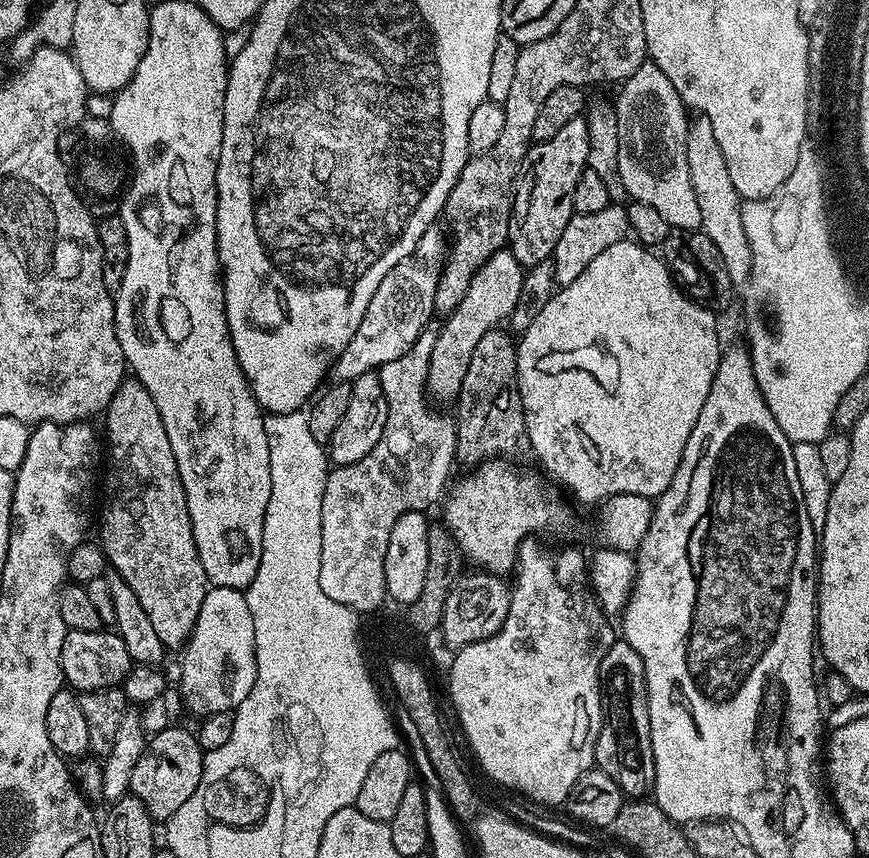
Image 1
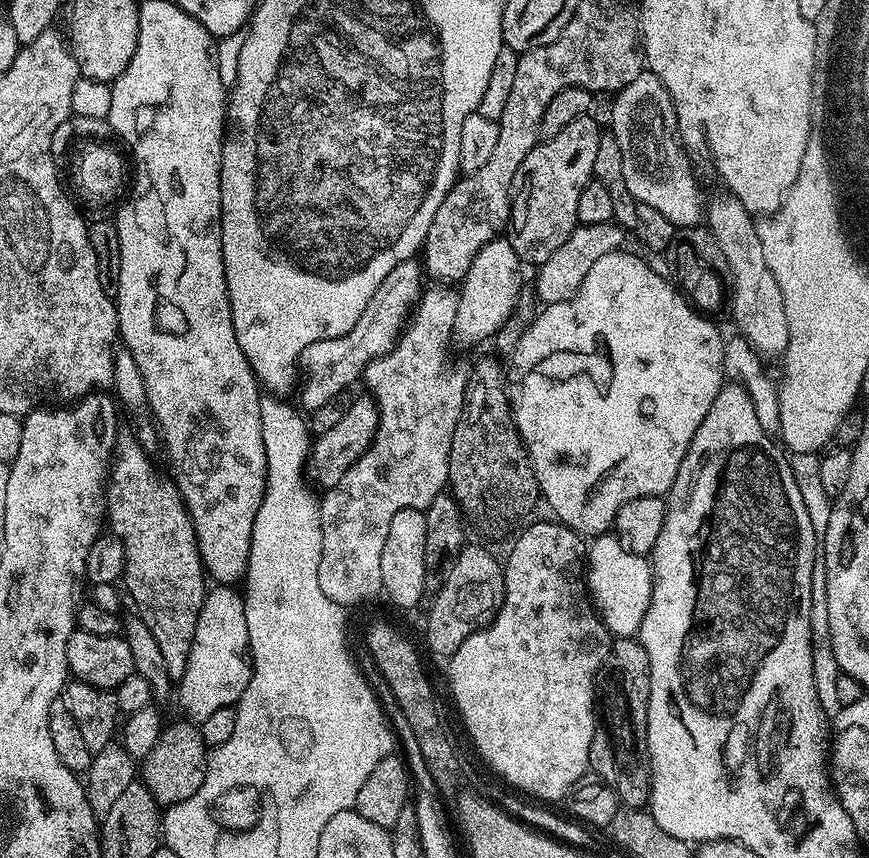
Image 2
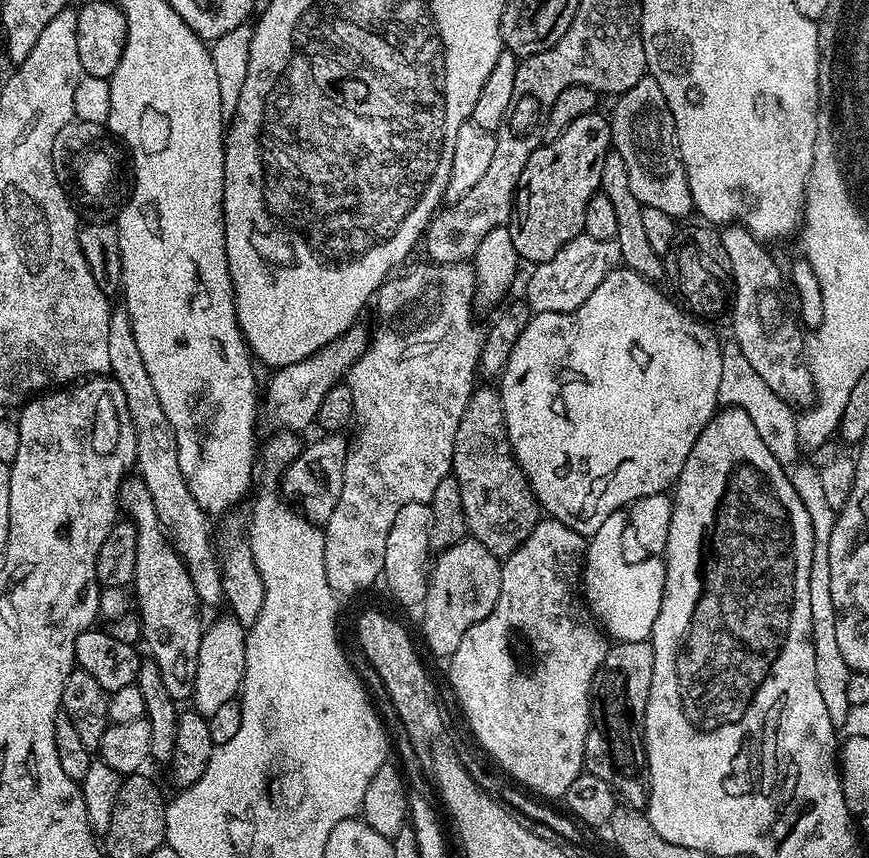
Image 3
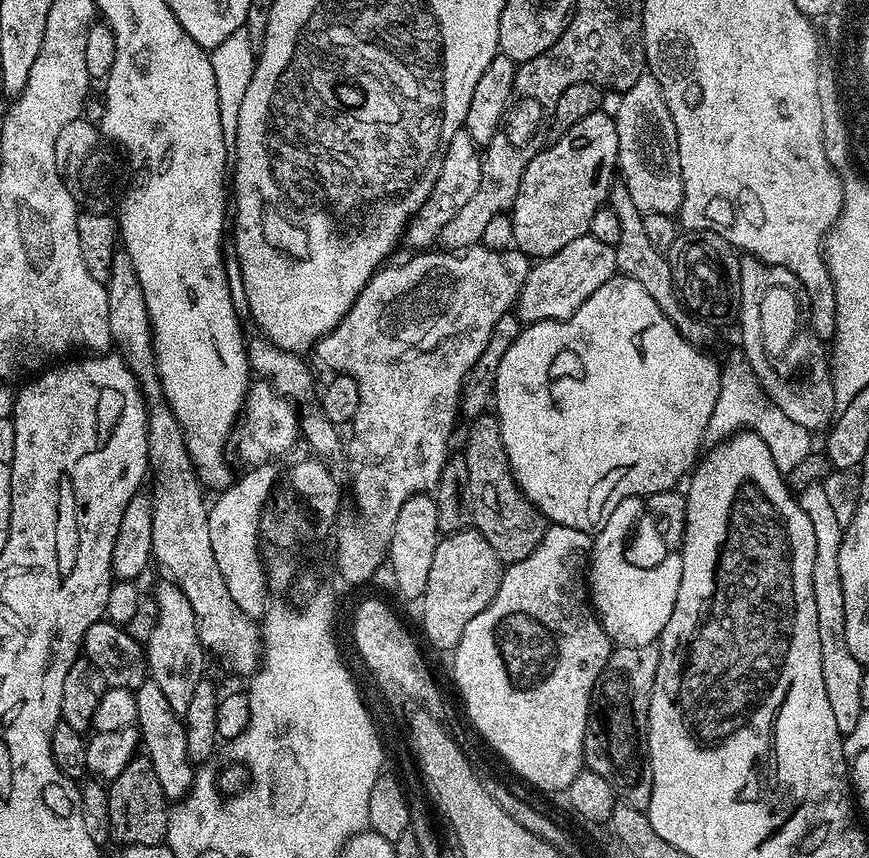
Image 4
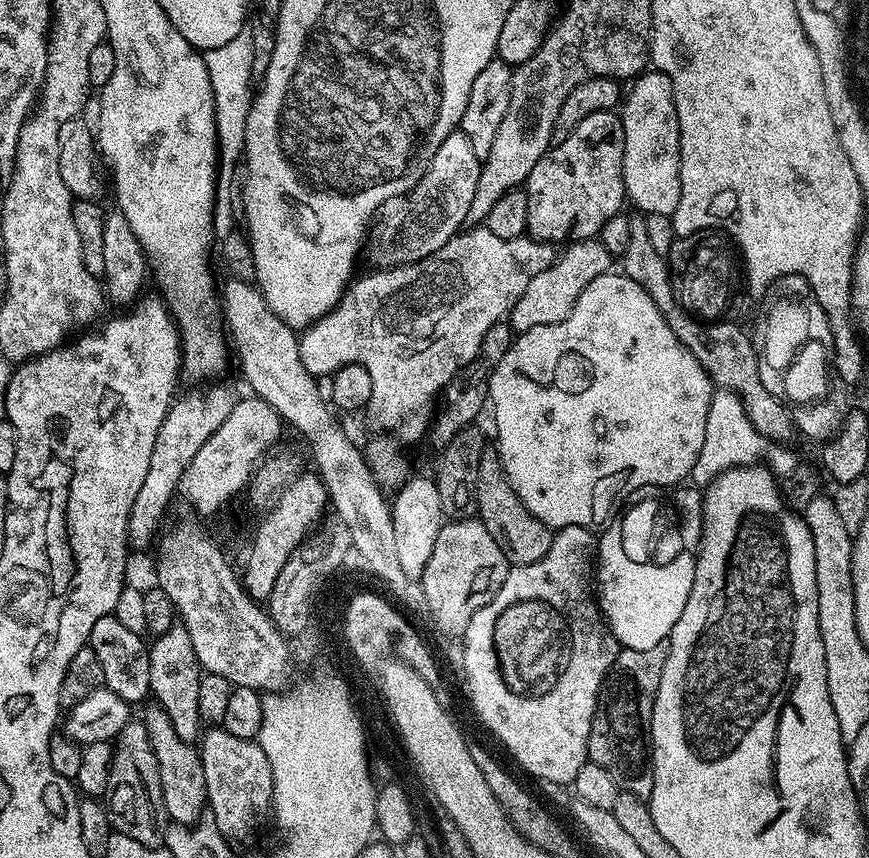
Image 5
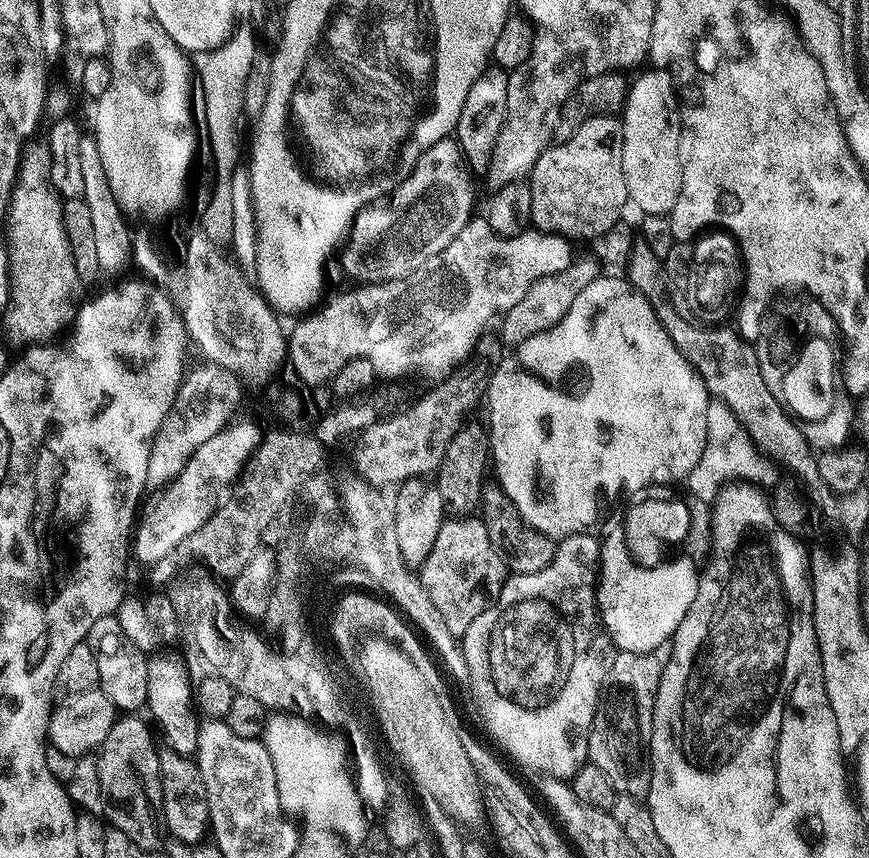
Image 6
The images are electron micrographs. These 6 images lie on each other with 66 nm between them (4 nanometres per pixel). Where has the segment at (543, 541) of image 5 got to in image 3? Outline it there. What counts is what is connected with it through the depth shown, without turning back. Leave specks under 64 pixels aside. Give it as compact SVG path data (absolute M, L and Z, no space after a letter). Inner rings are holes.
M477 387L468 399L466 410L458 422L458 434L454 434L454 454L452 455L451 475L456 477L458 490L462 494L462 510L466 514L468 536L482 542L490 554L498 558L509 556L526 538L530 538L530 530L538 526L542 519L542 509L536 495L532 493L530 482L516 461L512 444L508 441L508 431L504 421L504 411L500 401L500 393L495 387Z

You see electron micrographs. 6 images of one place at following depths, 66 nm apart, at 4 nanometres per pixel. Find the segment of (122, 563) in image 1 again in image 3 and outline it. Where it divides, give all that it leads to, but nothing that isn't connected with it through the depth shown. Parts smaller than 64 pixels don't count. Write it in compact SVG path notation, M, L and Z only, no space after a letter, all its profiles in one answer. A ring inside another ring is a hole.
M125 478L120 482L120 499L118 501L119 507L122 509L123 515L127 519L131 520L136 525L136 533L138 534L138 558L134 558L134 578L131 582L131 587L134 589L134 600L138 605L138 615L140 618L140 631L142 633L143 643L148 643L151 659L156 661L159 673L162 674L162 683L166 686L166 691L169 692L170 698L177 702L187 701L192 695L195 682L195 670L198 669L198 658L196 655L199 650L199 643L202 642L205 625L200 624L200 611L202 611L201 605L196 599L196 591L194 590L194 582L190 582L190 574L186 570L186 566L182 562L182 558L176 553L176 549L172 546L172 541L168 539L163 526L160 525L160 519L158 518L158 510L154 510L154 502L150 498L150 490L146 490L144 481L139 478Z

